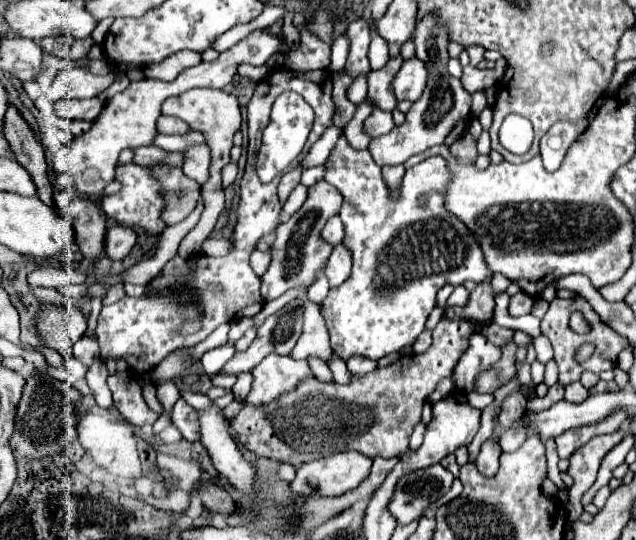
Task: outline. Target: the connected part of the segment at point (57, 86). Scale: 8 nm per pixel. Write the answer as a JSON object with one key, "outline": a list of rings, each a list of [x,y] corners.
{"outline":[[[71,66],[67,70],[61,70],[49,90],[49,98],[61,100],[61,98],[95,98],[99,92],[103,92],[111,82],[113,74],[107,76],[95,76],[83,68]]]}

